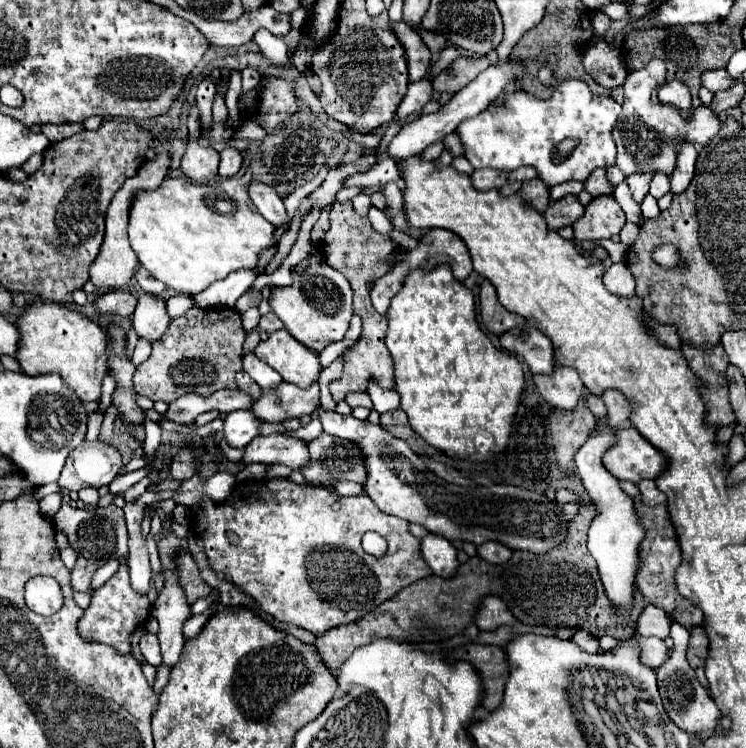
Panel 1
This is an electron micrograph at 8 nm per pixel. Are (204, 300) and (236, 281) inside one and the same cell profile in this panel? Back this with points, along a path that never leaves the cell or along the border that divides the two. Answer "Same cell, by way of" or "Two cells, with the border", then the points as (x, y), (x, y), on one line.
Same cell, by way of (219, 289)

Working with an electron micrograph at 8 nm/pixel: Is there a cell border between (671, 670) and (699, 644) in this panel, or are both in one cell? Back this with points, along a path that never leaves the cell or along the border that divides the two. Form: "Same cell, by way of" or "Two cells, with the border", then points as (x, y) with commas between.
Two cells, with the border (690, 631), (689, 649), (687, 650), (688, 663), (694, 668), (695, 674), (697, 675), (699, 682), (706, 689), (709, 690)

